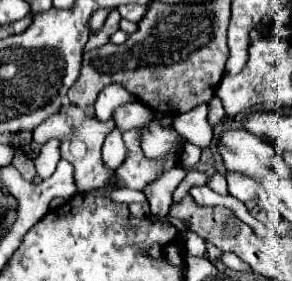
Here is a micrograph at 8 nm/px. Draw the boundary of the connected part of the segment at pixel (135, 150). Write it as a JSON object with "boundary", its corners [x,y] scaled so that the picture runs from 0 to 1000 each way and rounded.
{"boundary":[[[455,456],[455,463],[421,470],[421,498],[428,498],[428,520],[442,534],[442,555],[394,605],[394,619],[428,669],[490,676],[510,648],[538,641],[606,569],[606,555],[586,555],[586,548],[572,548],[545,569],[497,562],[497,548],[483,534],[483,456]]]}

